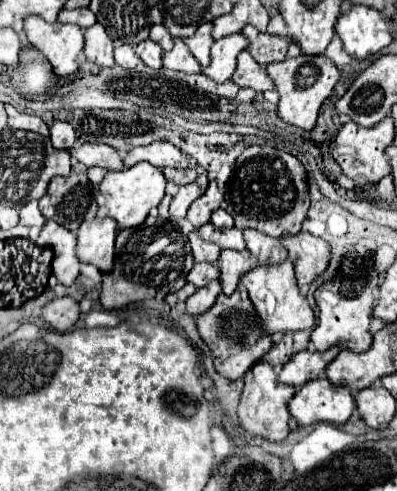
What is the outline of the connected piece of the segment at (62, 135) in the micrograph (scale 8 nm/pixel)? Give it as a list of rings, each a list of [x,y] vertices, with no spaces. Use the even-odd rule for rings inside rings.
[[[56,120],[50,126],[50,140],[52,140],[54,148],[66,148],[68,150],[68,148],[72,148],[76,144],[74,128],[64,120]]]

